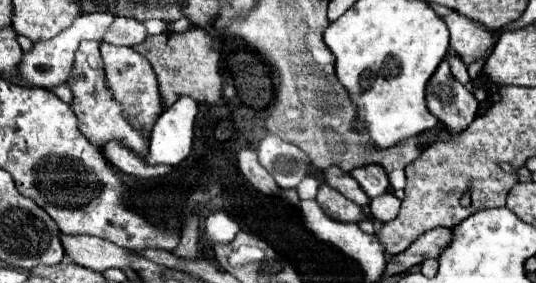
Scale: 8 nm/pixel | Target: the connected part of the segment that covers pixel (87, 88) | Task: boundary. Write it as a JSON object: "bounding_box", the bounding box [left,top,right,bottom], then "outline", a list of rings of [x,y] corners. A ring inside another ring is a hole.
{"bounding_box":[69,40,147,156],"outline":[[[87,40],[79,46],[75,54],[75,64],[73,64],[73,78],[69,82],[69,88],[73,90],[73,104],[71,110],[75,112],[79,120],[79,130],[87,136],[89,142],[95,146],[105,146],[109,140],[117,138],[137,154],[145,156],[147,154],[147,140],[141,136],[139,130],[135,130],[123,116],[121,116],[121,106],[111,98],[109,90],[105,88],[105,78],[103,78],[103,62],[99,56],[99,42]]]}

